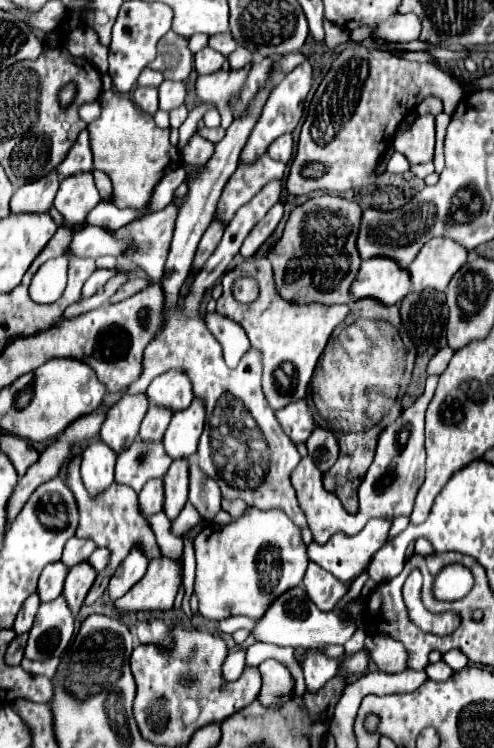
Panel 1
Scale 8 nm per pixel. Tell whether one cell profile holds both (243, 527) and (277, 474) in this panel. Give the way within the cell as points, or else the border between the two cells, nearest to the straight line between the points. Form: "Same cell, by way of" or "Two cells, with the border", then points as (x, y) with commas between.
Two cells, with the border (249, 507), (263, 511), (271, 509), (284, 511), (286, 516), (301, 529)

